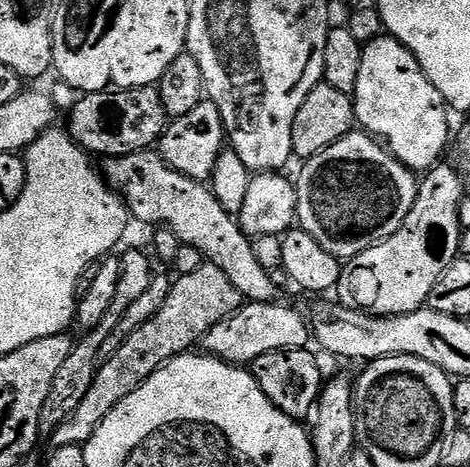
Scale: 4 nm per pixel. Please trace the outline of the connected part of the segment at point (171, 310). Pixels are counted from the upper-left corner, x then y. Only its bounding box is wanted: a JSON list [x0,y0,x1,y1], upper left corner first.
[51,262,241,449]

